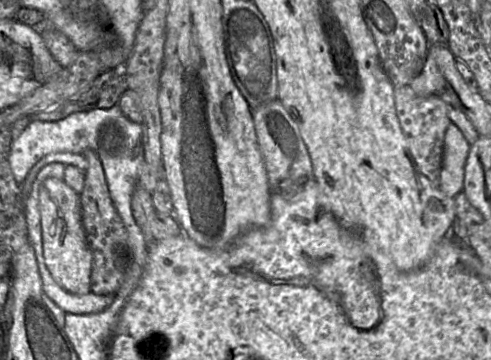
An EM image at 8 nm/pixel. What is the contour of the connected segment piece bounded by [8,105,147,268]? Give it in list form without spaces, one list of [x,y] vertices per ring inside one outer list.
[[[118,105],[76,112],[58,121],[31,121],[19,137],[13,140],[8,161],[22,193],[22,184],[29,170],[43,157],[58,152],[83,154],[86,150],[95,151],[101,160],[110,197],[128,234],[132,260],[144,268],[147,244],[132,211],[132,197],[138,186],[142,163],[145,161],[143,129],[141,124],[129,120]]]

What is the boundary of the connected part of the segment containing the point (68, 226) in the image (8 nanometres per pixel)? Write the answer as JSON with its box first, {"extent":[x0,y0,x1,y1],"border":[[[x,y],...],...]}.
{"extent":[39,179,92,295],"border":[[[45,179],[39,188],[43,256],[54,281],[72,294],[83,295],[90,291],[92,253],[82,224],[79,194],[63,180]]]}

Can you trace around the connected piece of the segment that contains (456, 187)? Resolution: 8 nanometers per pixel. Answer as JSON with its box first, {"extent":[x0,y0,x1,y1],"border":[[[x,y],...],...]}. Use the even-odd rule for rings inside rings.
{"extent":[439,123,470,198],"border":[[[450,123],[444,138],[443,162],[439,188],[447,196],[455,198],[463,191],[465,166],[470,144],[454,124]]]}

